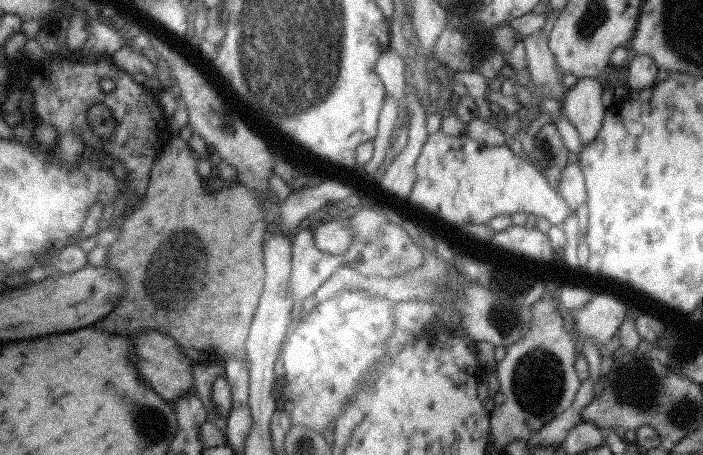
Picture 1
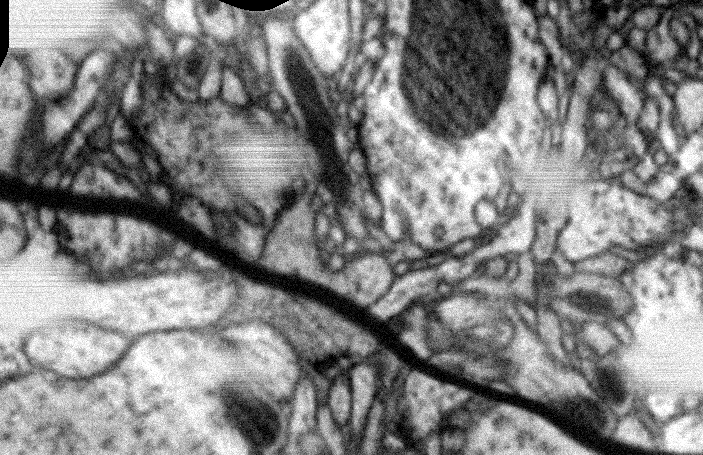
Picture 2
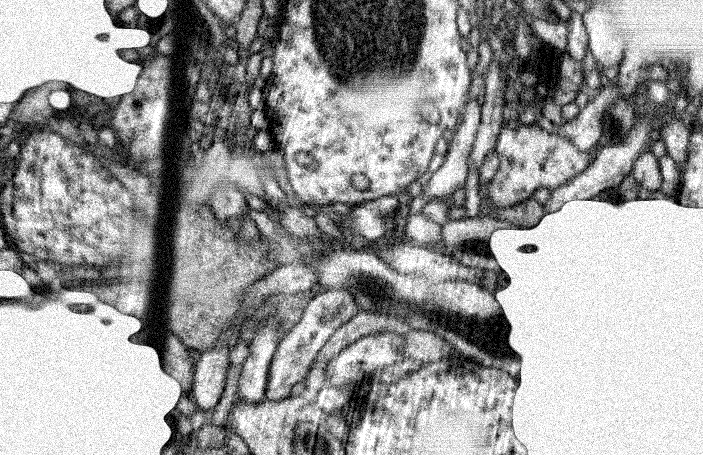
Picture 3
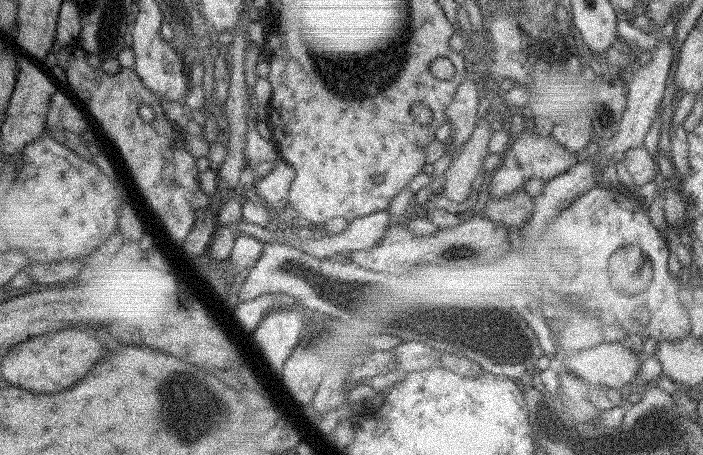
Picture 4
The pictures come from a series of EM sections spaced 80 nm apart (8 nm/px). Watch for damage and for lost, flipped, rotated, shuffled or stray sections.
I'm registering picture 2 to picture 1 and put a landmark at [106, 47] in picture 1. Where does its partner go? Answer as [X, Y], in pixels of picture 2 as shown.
[237, 103]

